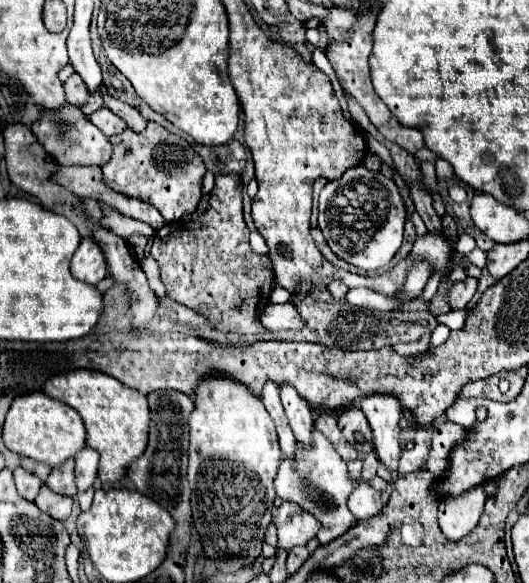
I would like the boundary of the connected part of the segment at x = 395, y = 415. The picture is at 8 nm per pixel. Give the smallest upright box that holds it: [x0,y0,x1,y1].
[357,395,403,471]

